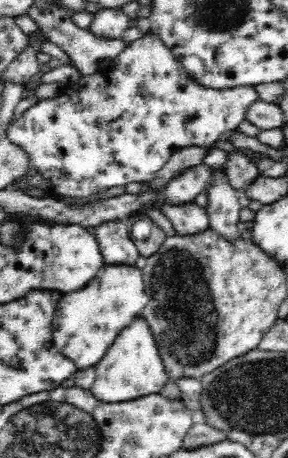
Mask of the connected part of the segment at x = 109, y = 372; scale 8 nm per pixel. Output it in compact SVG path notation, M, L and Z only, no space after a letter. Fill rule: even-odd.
M142 316L116 337L114 344L95 367L96 378L89 390L97 400L108 404L130 402L159 394L162 386L171 381L166 374L154 335Z

